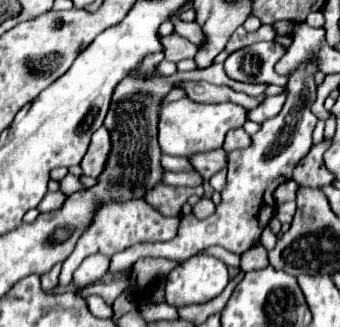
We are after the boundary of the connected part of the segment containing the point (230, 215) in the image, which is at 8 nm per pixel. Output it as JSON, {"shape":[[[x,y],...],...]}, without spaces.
{"shape":[[[304,64],[294,74],[290,74],[286,84],[288,98],[284,110],[262,124],[262,128],[252,136],[252,146],[228,154],[228,184],[222,190],[222,204],[216,206],[216,212],[212,216],[208,216],[206,220],[196,220],[194,214],[190,214],[180,220],[180,228],[174,240],[156,244],[136,244],[128,250],[114,254],[108,272],[112,276],[118,276],[132,268],[136,260],[146,256],[162,256],[182,262],[208,246],[222,246],[234,254],[246,252],[262,234],[262,230],[274,214],[272,194],[276,186],[292,178],[292,170],[296,168],[300,158],[308,154],[312,146],[312,132],[318,122],[318,118],[310,112],[310,104],[316,98],[316,80],[312,78],[314,72],[316,68],[312,64]]]}

